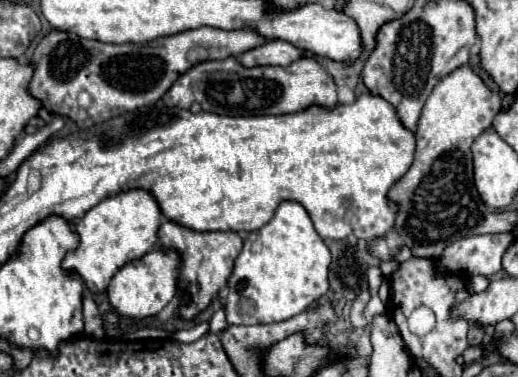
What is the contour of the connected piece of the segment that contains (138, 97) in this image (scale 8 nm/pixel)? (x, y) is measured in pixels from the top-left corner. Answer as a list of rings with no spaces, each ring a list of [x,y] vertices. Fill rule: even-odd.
[[[201,26],[195,30],[185,30],[179,34],[171,34],[171,36],[163,36],[157,40],[151,40],[147,44],[105,44],[99,40],[85,40],[79,38],[77,34],[71,32],[61,32],[61,30],[53,30],[51,34],[43,36],[41,42],[37,44],[33,56],[31,56],[31,66],[33,66],[33,78],[29,82],[29,94],[33,98],[37,98],[39,102],[43,102],[43,106],[51,112],[51,114],[59,114],[59,116],[67,116],[71,118],[79,128],[87,128],[99,122],[105,122],[107,118],[115,118],[123,112],[131,112],[137,110],[141,106],[153,106],[171,86],[173,82],[179,78],[179,74],[185,74],[191,66],[199,64],[199,62],[207,62],[207,60],[223,60],[229,56],[241,56],[243,52],[265,44],[267,38],[263,38],[261,34],[257,34],[251,28],[243,28],[243,30],[219,30],[219,28],[209,28],[209,26]],[[81,92],[87,92],[91,96],[91,104],[87,108],[79,106],[77,96]]]

